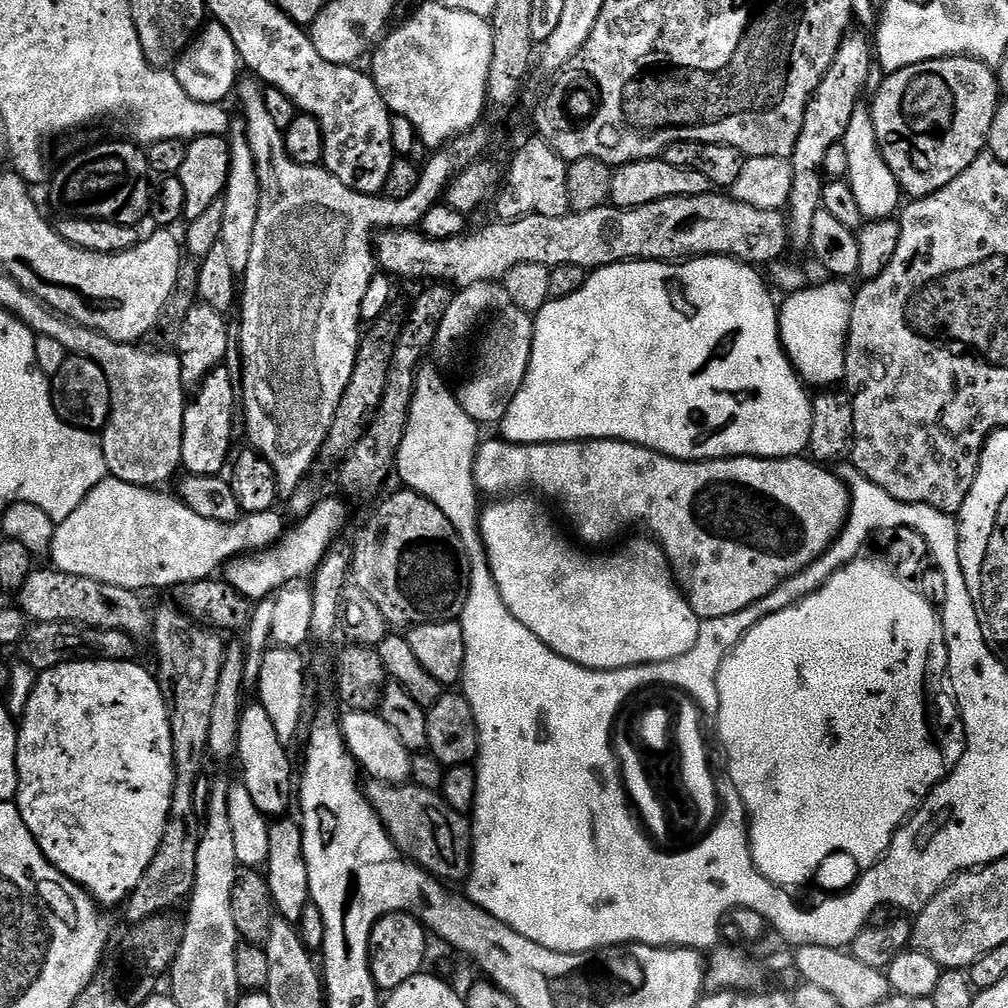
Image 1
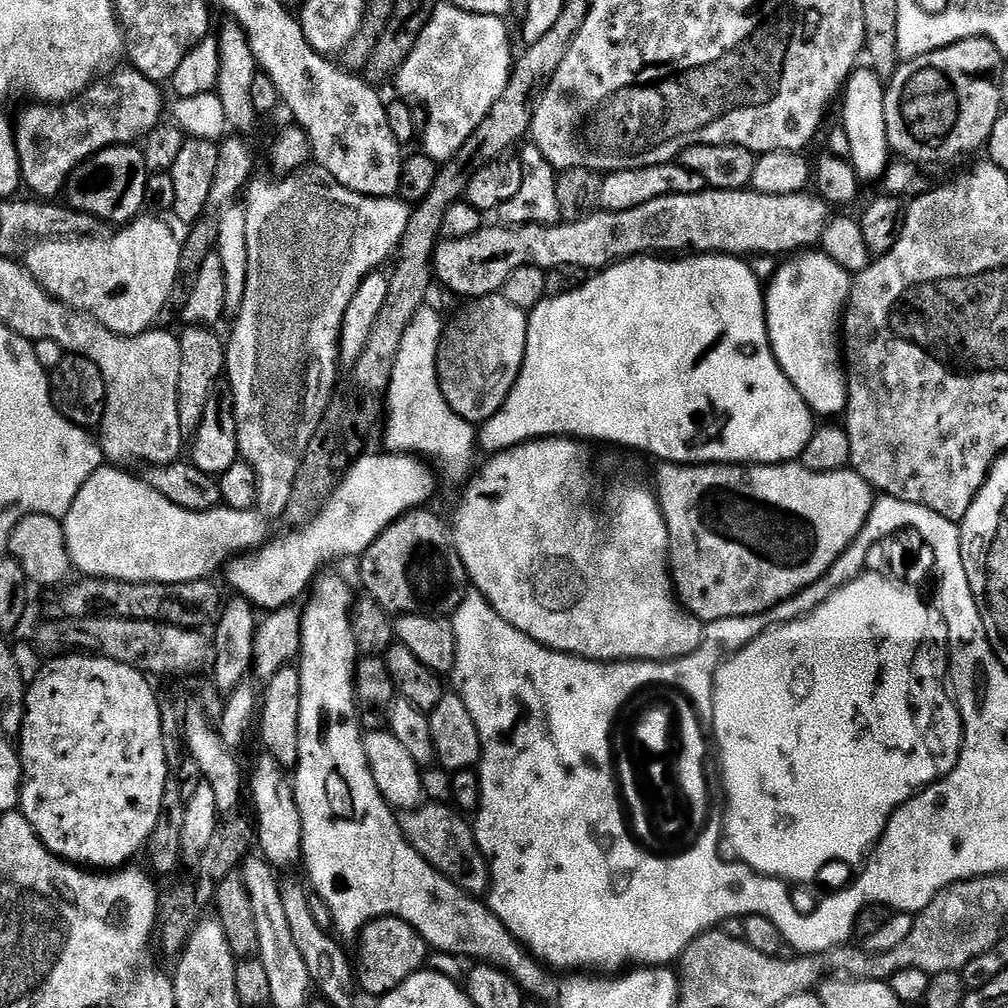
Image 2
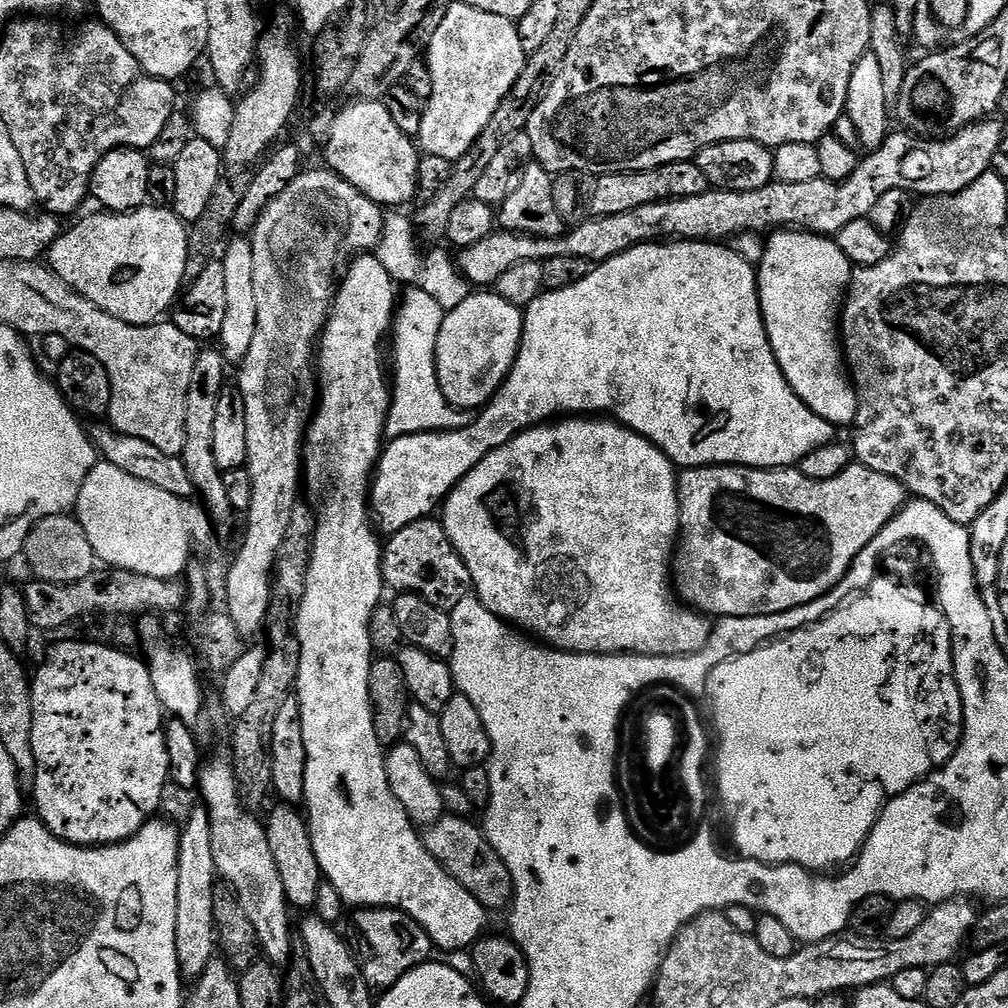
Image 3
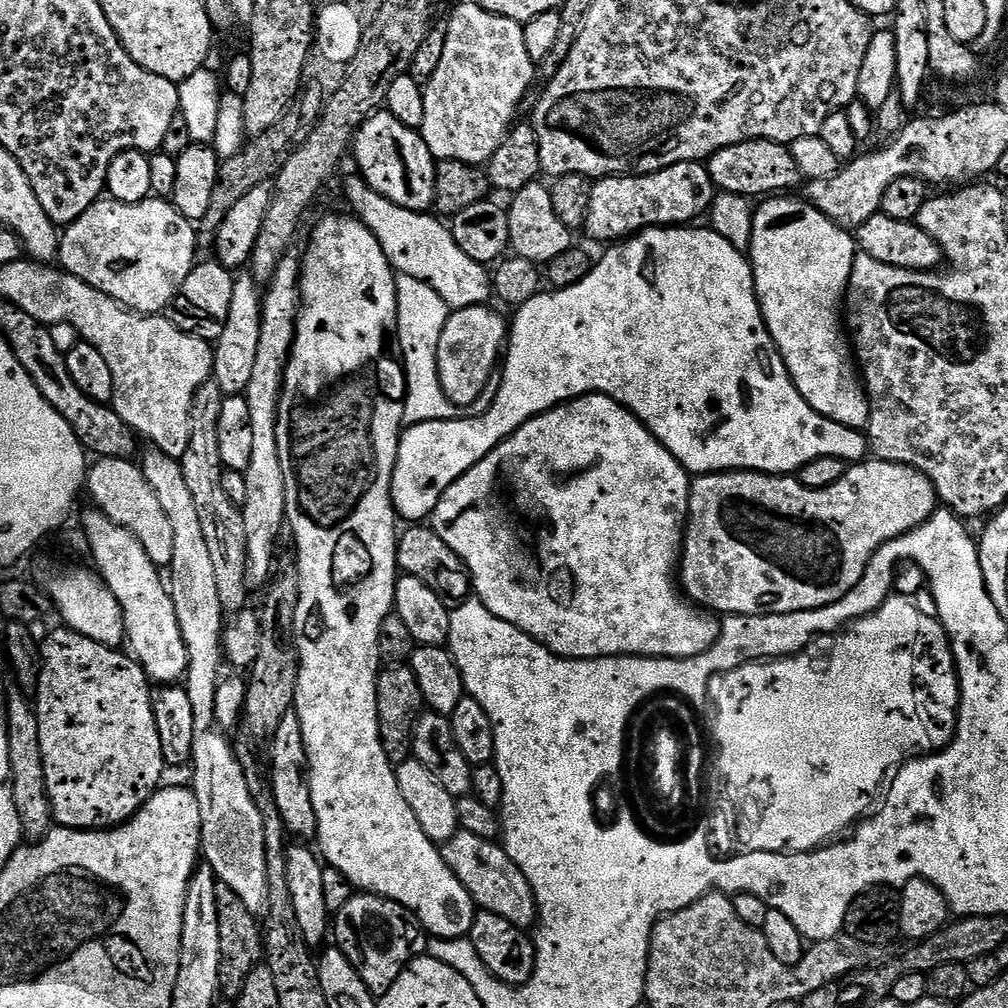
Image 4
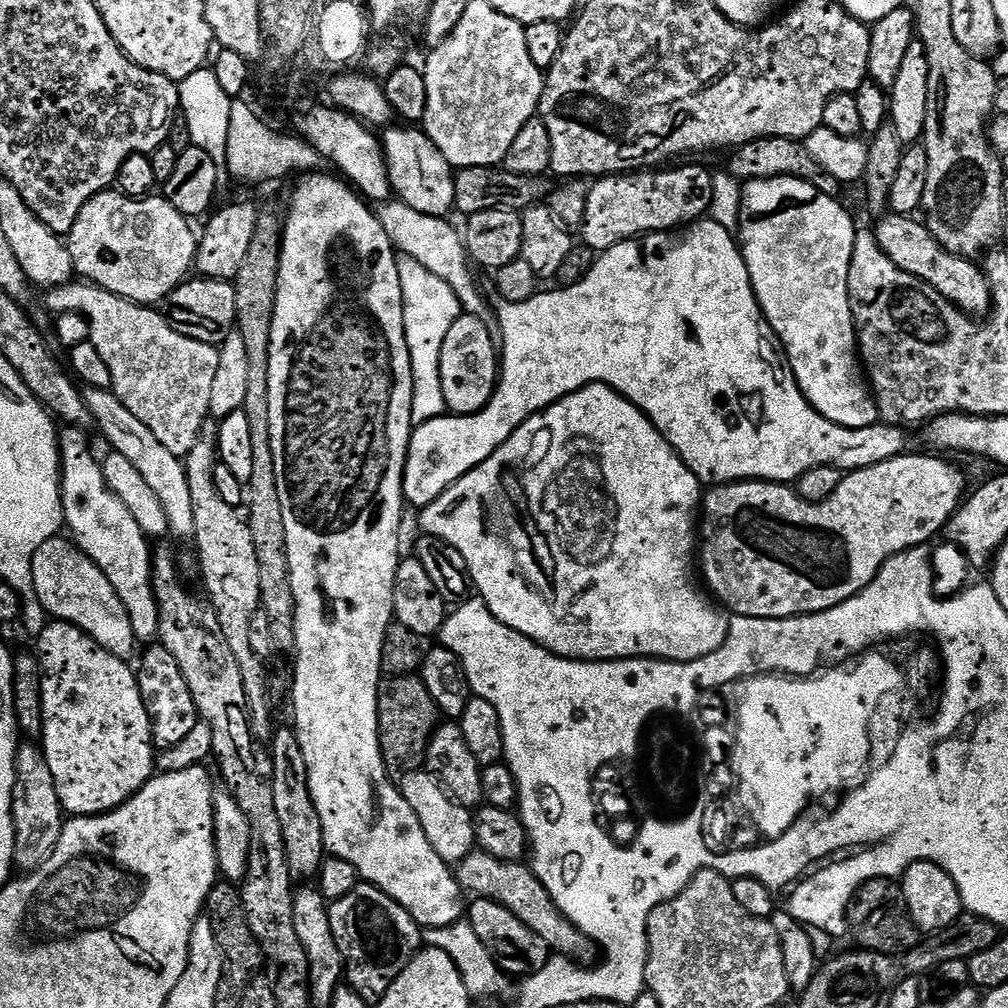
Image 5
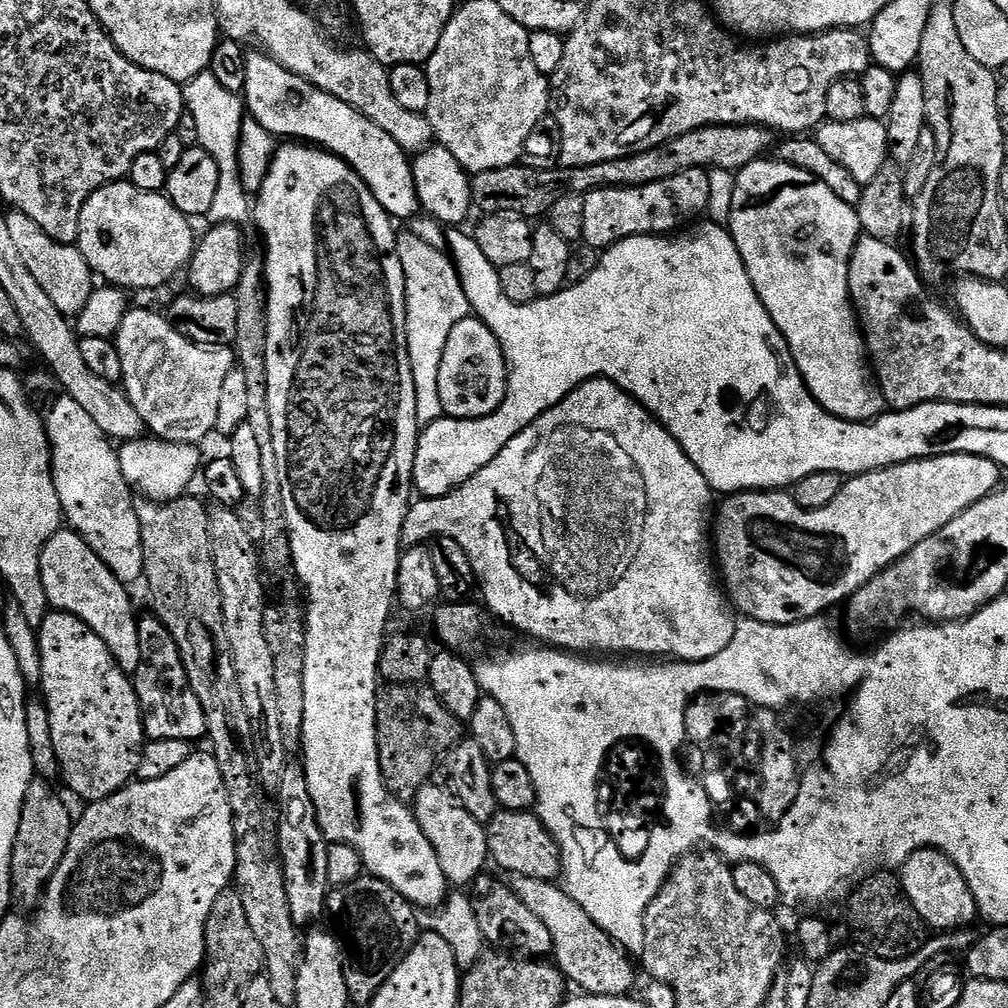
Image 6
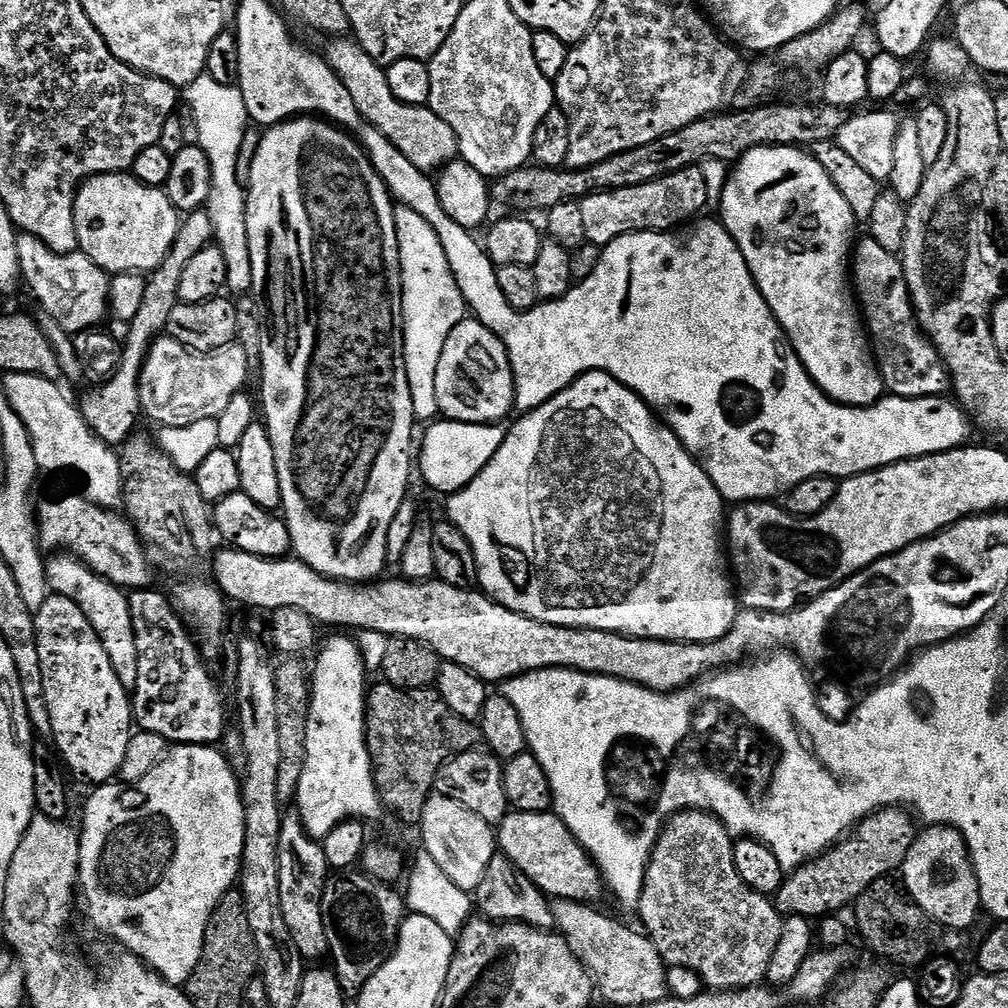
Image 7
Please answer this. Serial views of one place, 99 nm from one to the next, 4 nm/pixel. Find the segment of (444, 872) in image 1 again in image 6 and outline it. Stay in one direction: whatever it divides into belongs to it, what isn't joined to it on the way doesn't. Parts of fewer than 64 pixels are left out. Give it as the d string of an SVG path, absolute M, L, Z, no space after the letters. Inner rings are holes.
M512 876L510 880L514 894L550 930L554 963L569 981L577 984L581 993L590 996L627 996L633 990L636 972L627 951L613 942L603 930L566 894L559 883L542 878Z

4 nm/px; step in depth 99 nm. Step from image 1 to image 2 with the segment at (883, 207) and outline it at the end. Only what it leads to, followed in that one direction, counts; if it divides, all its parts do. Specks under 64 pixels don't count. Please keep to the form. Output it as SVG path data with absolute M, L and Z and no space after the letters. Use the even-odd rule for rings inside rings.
M858 66L848 75L848 81L844 84L842 93L844 105L840 108L839 123L846 130L846 139L850 142L850 159L861 182L868 182L868 180L879 181L890 163L890 149L886 138L885 87L885 81L881 80L871 66Z

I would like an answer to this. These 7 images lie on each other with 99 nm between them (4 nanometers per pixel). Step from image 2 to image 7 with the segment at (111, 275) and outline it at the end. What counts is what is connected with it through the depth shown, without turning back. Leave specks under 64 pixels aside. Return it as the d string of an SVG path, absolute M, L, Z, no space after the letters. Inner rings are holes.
M110 172L106 176L91 176L88 180L81 184L76 191L76 201L74 202L74 226L78 230L78 242L80 243L79 251L89 256L103 272L109 274L151 274L164 261L166 254L170 250L170 246L174 246L174 238L180 229L181 213L176 211L176 207L170 202L167 192L146 186L142 182L138 182L136 177L131 174L121 174L118 172Z

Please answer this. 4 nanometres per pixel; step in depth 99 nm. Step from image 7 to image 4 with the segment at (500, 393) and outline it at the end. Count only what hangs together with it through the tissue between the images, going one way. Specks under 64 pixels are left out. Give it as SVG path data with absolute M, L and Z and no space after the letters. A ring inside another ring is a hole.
M474 305L453 311L436 347L440 385L446 398L450 398L450 402L460 408L472 408L480 400L482 390L486 389L490 372L501 359L505 344L506 320L503 320L492 306Z

